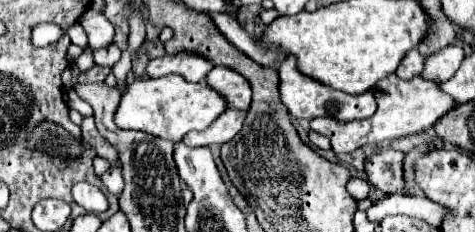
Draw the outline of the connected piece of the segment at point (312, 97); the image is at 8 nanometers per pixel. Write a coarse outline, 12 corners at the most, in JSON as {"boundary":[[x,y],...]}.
{"boundary":[[294,56],[278,68],[294,118],[370,118],[374,94],[346,94],[302,74]]}

